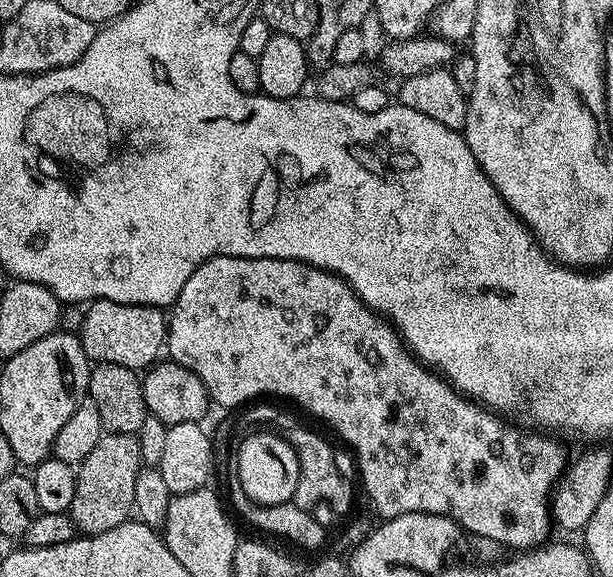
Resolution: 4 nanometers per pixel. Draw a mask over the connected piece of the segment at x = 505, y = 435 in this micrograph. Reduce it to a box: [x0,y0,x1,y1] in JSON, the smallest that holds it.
[165,255,568,551]

